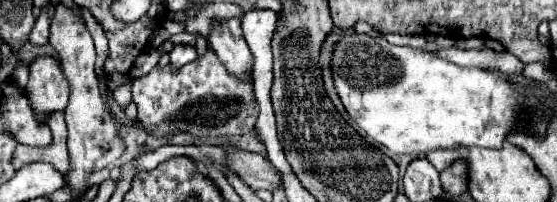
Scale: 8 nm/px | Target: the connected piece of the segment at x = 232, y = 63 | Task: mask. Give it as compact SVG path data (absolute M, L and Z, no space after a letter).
M213 19L207 39L229 73L241 77L245 71L253 69L253 55L245 43L241 21Z

